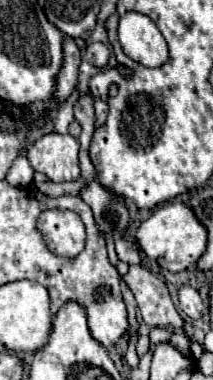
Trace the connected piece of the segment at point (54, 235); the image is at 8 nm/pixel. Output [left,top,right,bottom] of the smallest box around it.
[38,211,84,257]

